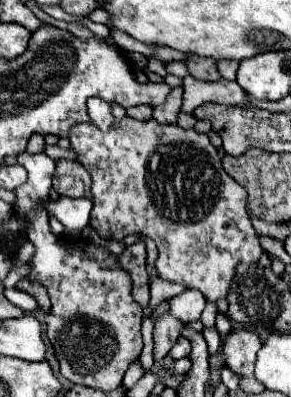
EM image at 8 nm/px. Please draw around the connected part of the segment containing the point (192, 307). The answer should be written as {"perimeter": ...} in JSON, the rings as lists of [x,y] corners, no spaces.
{"perimeter":[[[186,289],[184,293],[172,297],[170,301],[170,313],[184,321],[184,323],[192,323],[192,321],[198,321],[200,319],[200,313],[206,305],[206,299],[200,291],[196,289]]]}

